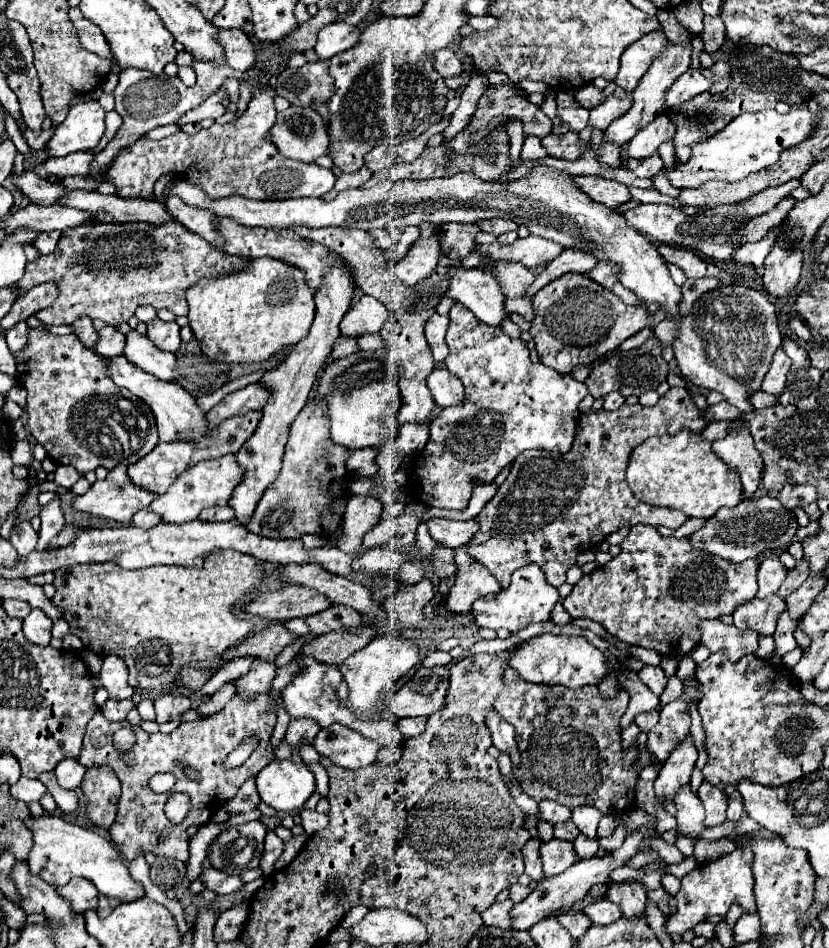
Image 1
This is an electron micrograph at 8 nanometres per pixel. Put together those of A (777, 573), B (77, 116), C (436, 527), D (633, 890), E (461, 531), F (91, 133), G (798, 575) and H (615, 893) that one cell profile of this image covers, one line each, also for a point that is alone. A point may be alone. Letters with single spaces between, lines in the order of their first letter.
A
B F
C E
D H
G

